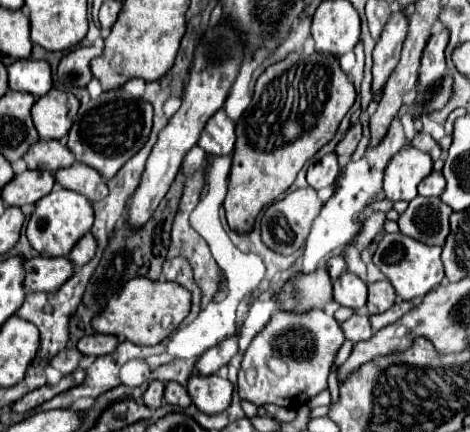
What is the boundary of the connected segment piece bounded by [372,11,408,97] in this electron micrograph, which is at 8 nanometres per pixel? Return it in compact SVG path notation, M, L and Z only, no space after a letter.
M402 11L394 13L388 25L382 31L380 41L374 49L374 65L372 65L372 95L380 95L388 77L396 69L400 61L400 49L404 43L404 37L408 33L408 19Z

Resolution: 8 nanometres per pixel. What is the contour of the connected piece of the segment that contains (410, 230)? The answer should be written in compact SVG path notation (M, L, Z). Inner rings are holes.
M414 197L410 207L400 215L400 231L426 245L444 245L450 223L448 217L452 209L440 201L440 197Z

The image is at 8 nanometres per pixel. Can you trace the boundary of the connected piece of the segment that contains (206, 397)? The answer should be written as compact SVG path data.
M192 373L186 389L192 397L192 403L206 415L216 415L228 409L234 393L234 385L228 379L218 375L202 377L198 373Z

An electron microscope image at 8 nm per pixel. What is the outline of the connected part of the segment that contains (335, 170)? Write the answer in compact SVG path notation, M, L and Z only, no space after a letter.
M328 153L318 163L308 167L308 183L316 191L322 187L332 187L338 179L338 173L340 173L340 167L336 161L336 153Z

